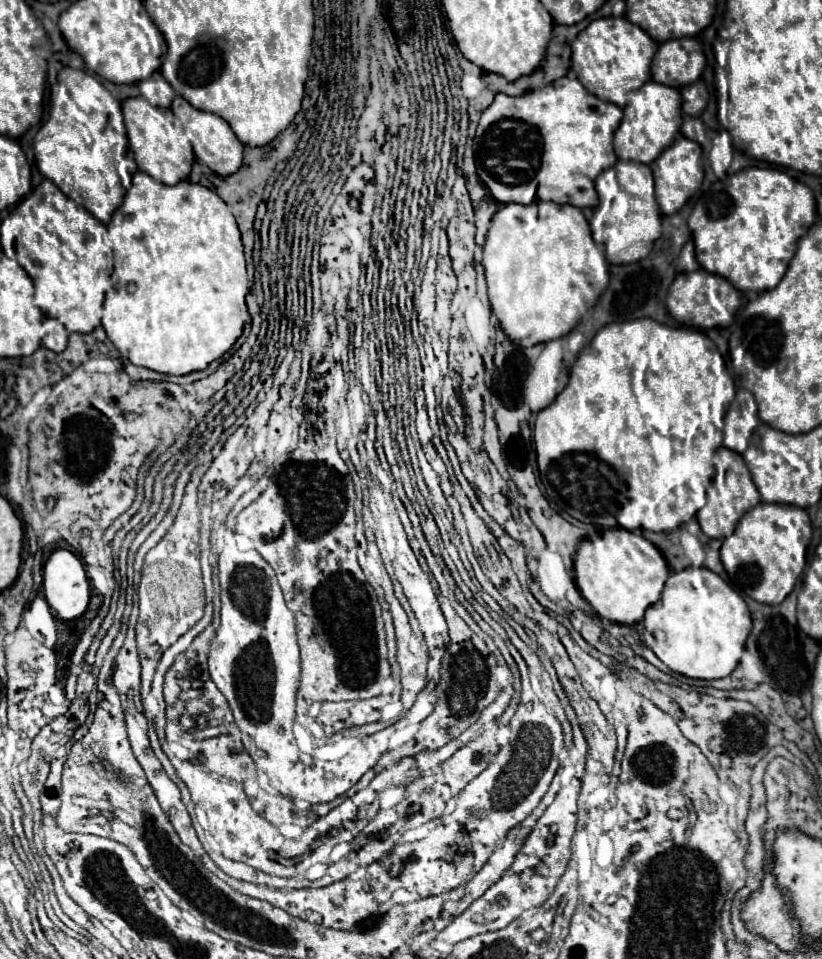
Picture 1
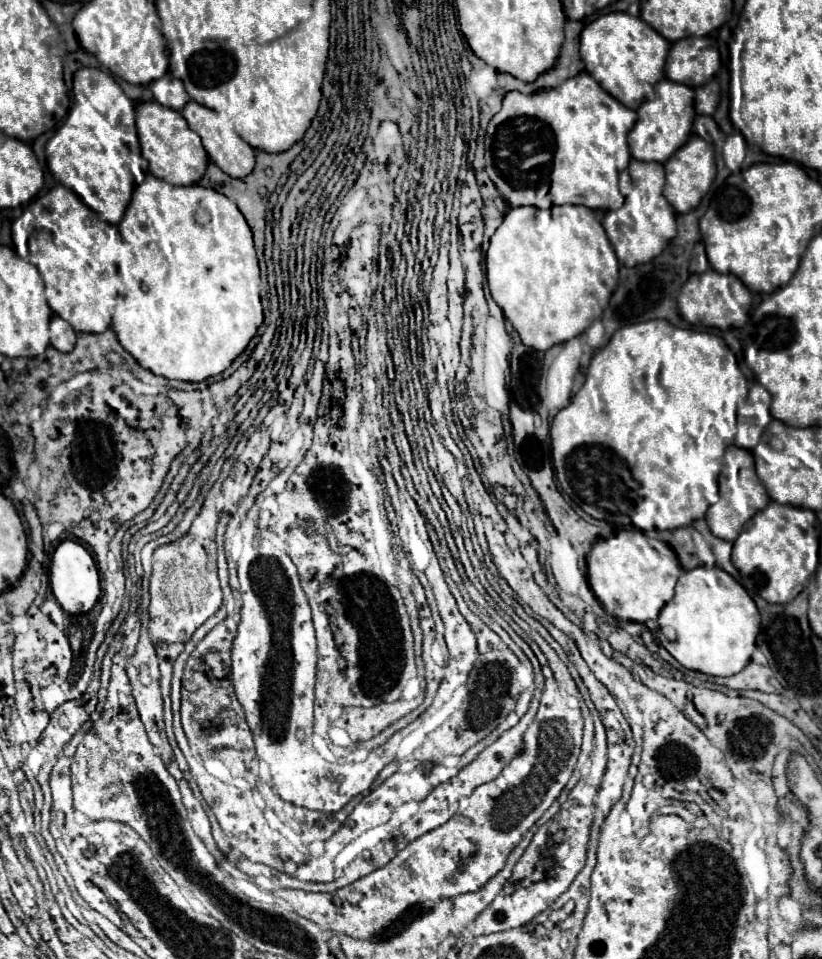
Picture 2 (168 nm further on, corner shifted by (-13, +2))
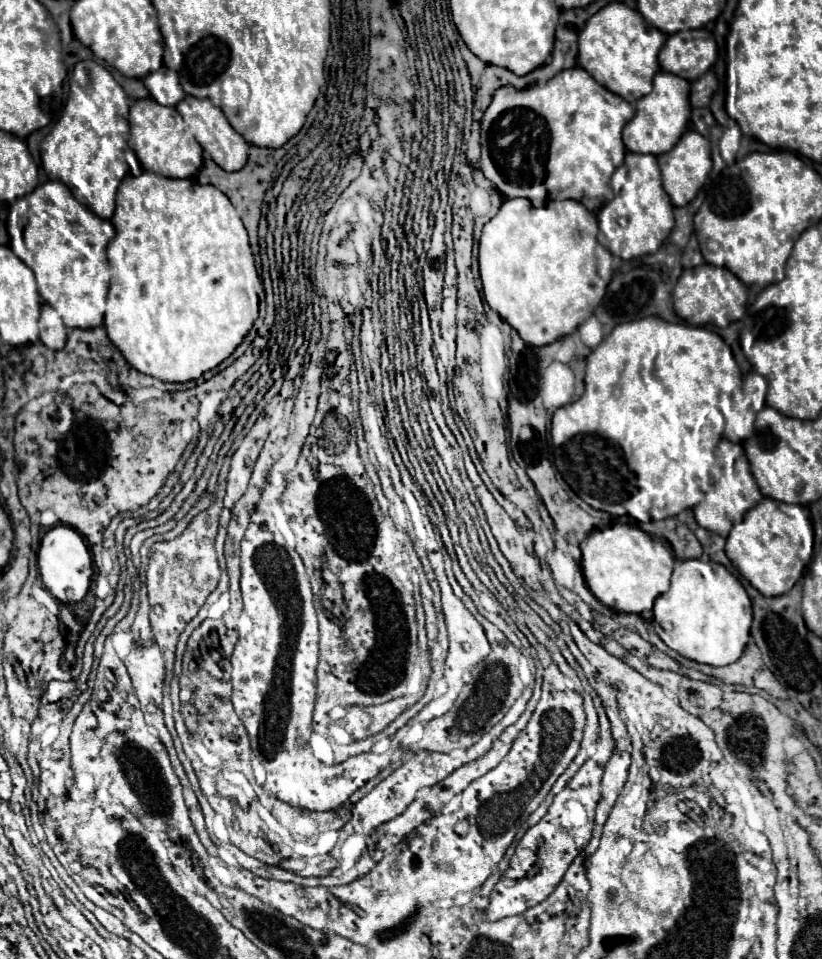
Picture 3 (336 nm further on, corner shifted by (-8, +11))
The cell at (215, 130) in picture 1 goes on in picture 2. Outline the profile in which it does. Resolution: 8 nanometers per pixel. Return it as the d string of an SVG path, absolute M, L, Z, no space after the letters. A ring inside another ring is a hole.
M189 101L189 103L183 107L181 113L183 113L183 117L187 119L189 127L201 137L203 147L205 147L209 159L211 159L213 163L217 163L219 169L223 169L223 171L225 171L227 175L231 175L231 177L245 177L245 175L249 175L249 173L253 171L253 165L255 165L255 149L253 149L249 143L245 143L245 141L233 131L231 123L229 123L225 117L217 115L215 111L207 109L207 107L203 107L203 105L195 103L195 101Z

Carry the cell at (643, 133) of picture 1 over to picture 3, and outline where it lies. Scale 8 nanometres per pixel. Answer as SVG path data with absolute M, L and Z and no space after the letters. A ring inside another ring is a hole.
M658 72L654 76L654 88L648 96L642 96L636 102L636 116L624 126L622 138L628 148L628 152L636 154L664 154L670 150L678 138L684 134L688 120L690 120L690 82L684 78L678 78L670 72Z

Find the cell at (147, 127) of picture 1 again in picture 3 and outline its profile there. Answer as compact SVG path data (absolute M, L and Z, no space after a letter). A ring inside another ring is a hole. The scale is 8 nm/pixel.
M154 98L136 100L130 108L129 147L136 152L142 172L154 172L166 178L194 178L202 166L202 148L194 138L194 132L186 126L176 108L162 106Z

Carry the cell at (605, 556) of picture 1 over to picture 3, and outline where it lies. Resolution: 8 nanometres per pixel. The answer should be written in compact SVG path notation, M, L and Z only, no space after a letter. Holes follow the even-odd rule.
M616 522L604 530L592 530L580 548L582 572L590 592L616 612L640 614L652 610L654 600L670 586L670 574L676 560L673 552L652 540L637 525Z

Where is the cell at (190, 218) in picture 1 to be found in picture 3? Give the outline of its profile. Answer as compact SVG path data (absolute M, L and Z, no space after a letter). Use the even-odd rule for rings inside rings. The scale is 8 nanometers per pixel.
M144 172L140 176L126 176L122 180L122 186L116 194L116 210L110 218L114 224L114 240L106 246L106 258L108 258L108 294L106 294L106 310L102 326L108 332L108 338L112 344L122 352L126 362L134 366L138 372L146 376L154 376L162 382L190 382L198 380L204 372L216 368L222 360L226 360L238 344L244 340L244 336L250 332L254 320L258 318L258 290L262 288L262 280L254 266L254 256L248 244L248 234L238 218L234 206L230 200L214 186L202 186L194 178L174 180L164 178L154 172Z

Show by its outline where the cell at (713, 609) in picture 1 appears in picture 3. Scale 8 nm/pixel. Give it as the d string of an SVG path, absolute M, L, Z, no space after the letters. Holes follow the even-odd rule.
M676 560L670 588L666 594L660 594L656 598L652 611L653 621L658 625L654 626L655 631L664 640L664 644L682 654L684 658L700 664L728 666L742 656L742 650L750 640L752 604L748 594L736 576L732 576L722 564L710 560Z

